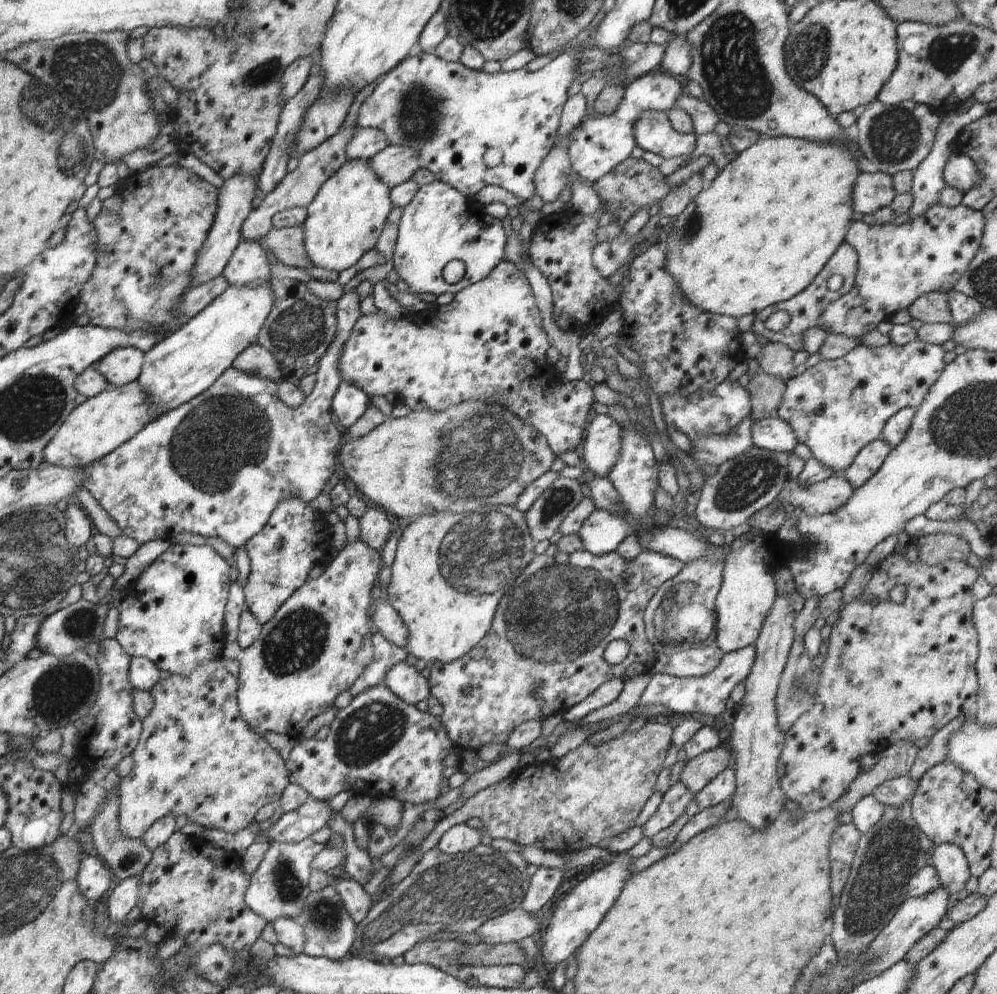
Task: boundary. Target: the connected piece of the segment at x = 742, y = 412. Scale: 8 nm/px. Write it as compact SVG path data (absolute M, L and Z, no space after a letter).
M726 380L715 386L709 393L690 395L665 395L660 398L663 419L673 424L688 436L691 441L710 435L726 434L751 414L751 396L737 381Z

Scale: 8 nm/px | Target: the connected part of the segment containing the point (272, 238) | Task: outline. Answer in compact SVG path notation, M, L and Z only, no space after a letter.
M272 227L265 236L265 245L272 251L277 260L307 270L313 267L308 258L304 244L303 227L284 227L277 229Z

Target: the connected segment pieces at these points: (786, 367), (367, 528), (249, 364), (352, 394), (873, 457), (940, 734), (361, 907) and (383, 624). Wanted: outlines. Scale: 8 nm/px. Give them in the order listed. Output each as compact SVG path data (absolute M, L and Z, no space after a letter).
M767 343L756 356L760 369L768 374L779 376L786 381L796 367L793 361L795 351L782 343Z
M367 506L363 516L359 518L359 524L361 533L358 539L371 549L382 552L392 528L386 510L378 506Z
M258 344L250 345L244 352L241 352L234 359L232 367L245 373L258 375L277 385L285 380L275 356Z
M343 380L334 393L331 410L348 428L364 414L368 401L370 401L369 396L360 387Z
M882 438L865 444L856 455L854 462L840 472L841 476L856 489L865 485L878 472L892 449L893 446Z
M957 716L944 728L938 730L934 736L931 736L929 743L918 750L908 776L918 782L929 768L940 764L946 759L950 737L956 734L968 719L965 716Z
M333 877L330 879L330 886L341 896L342 902L353 921L357 925L360 924L368 916L375 898L370 896L362 885L352 879L344 880L341 877Z
M378 599L372 609L371 618L380 634L396 646L406 649L409 645L409 632L396 612L396 609L386 600Z

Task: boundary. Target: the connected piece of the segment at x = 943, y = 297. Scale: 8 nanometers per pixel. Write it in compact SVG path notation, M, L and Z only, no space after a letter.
M940 291L926 293L918 297L918 300L915 300L907 310L912 319L918 318L923 323L954 324L947 293Z

